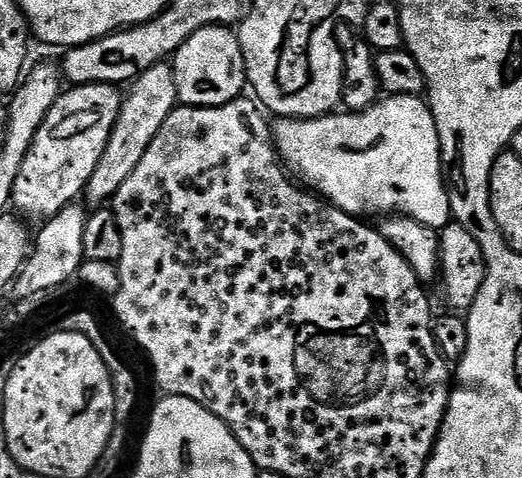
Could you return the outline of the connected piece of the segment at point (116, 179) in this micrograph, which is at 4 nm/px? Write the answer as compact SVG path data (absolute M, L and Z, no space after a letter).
M168 62L157 63L144 71L139 78L133 80L128 91L122 98L119 117L111 129L103 157L99 157L99 165L95 165L95 173L91 173L91 181L87 181L85 186L83 199L86 204L105 205L112 200L119 185L123 185L123 181L131 177L131 172L135 165L139 165L143 153L147 153L147 145L155 141L155 133L159 133L163 121L167 121L167 117L171 117L171 113L179 105L175 73Z

